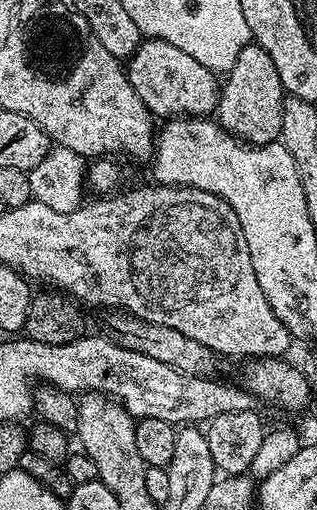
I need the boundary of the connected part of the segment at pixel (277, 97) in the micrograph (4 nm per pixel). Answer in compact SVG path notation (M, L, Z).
M252 42L240 50L236 66L225 77L220 88L216 120L226 132L239 136L250 146L275 143L281 137L280 122L284 122L284 89L268 50Z

